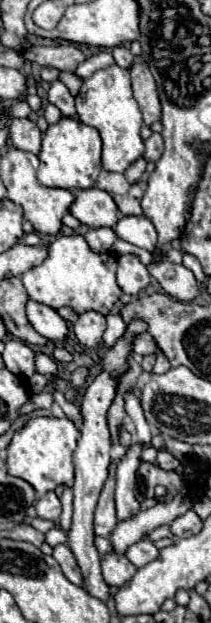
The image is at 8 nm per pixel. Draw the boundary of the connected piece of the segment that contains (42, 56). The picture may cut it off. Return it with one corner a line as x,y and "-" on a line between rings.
53,45
53,47
29,47
23,53
25,59
41,66
55,67
59,71
73,71
85,61
85,55
75,45

